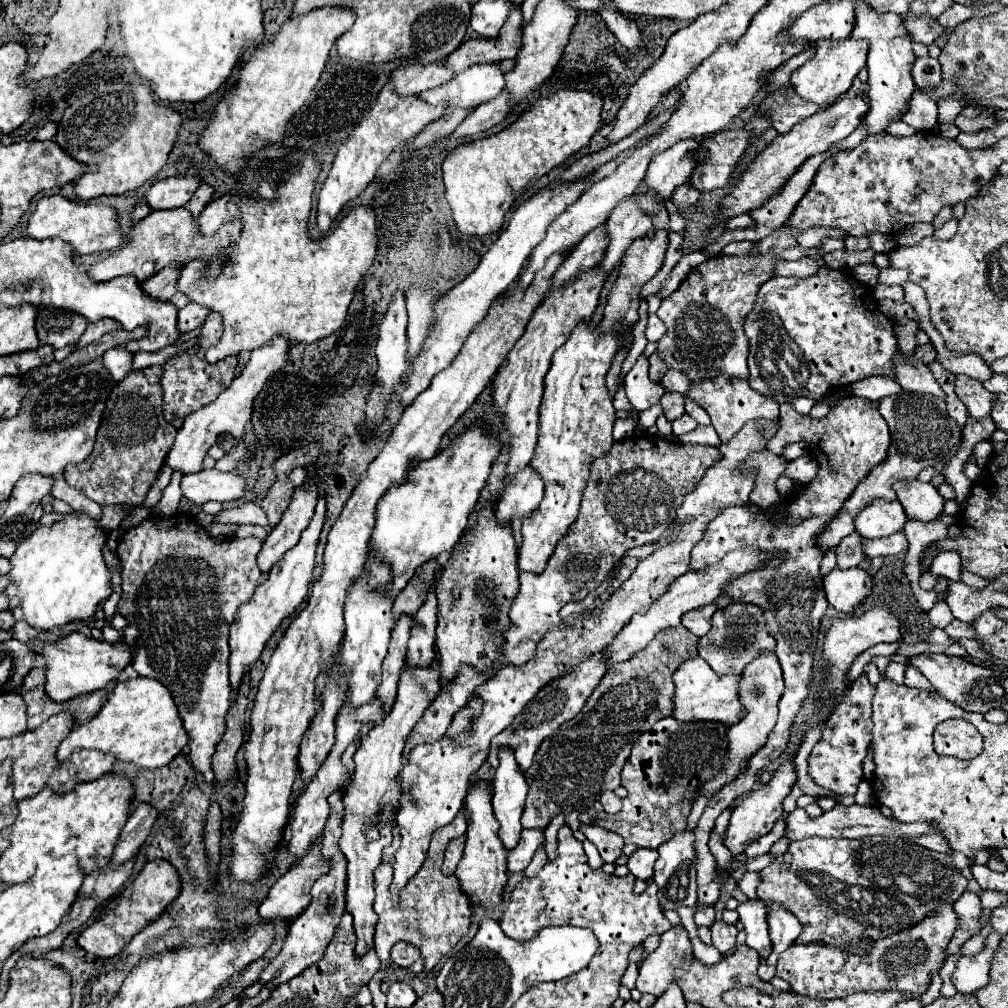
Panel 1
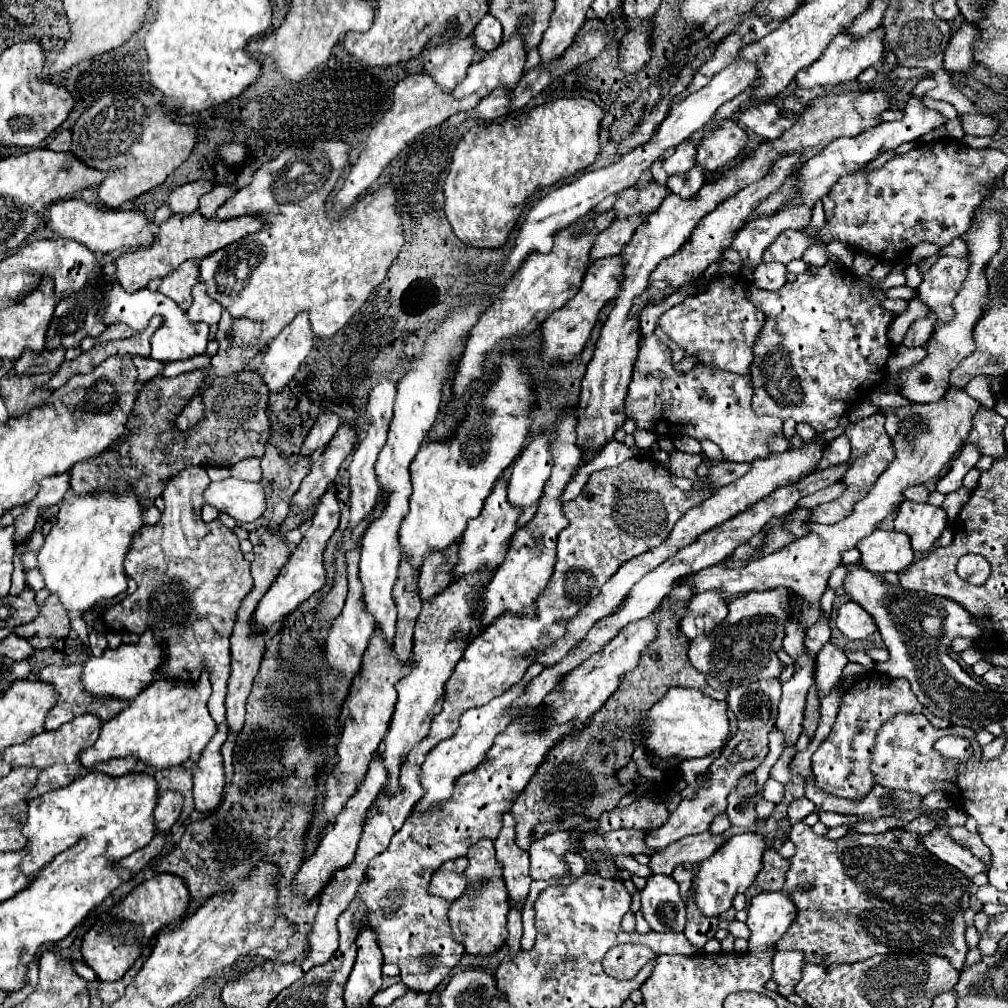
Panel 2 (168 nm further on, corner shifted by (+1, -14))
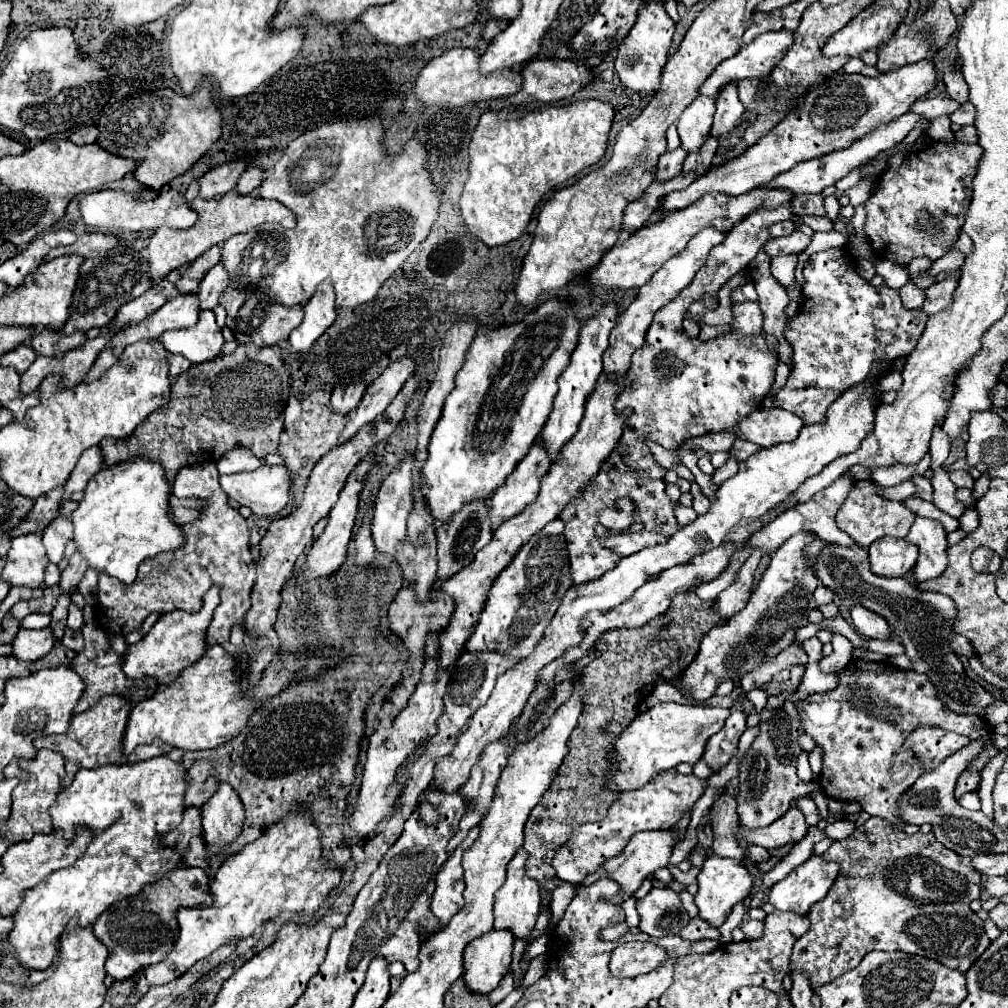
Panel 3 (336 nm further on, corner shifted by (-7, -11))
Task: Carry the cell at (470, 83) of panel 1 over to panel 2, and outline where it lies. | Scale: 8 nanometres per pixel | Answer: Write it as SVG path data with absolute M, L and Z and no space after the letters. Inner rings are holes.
M515 34L507 42L501 42L493 52L487 52L483 60L473 62L465 80L453 90L453 96L463 98L473 92L491 94L501 86L513 88L521 80L525 60L525 42L521 34Z

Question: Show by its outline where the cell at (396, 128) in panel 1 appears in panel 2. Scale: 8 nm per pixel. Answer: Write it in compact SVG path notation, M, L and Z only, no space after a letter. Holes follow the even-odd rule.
M411 74L403 80L399 80L395 84L393 90L393 106L387 110L387 114L373 126L369 140L365 144L365 150L359 154L359 160L355 162L355 166L349 172L349 178L345 180L343 188L339 190L337 198L335 198L335 212L341 212L343 208L349 208L357 196L361 196L375 180L377 176L383 172L383 168L411 142L415 140L419 134L423 134L427 128L435 128L439 124L443 124L449 116L461 112L461 110L469 110L475 108L479 104L481 96L479 94L471 94L467 98L453 98L451 90L441 90L441 86L429 76L429 74Z

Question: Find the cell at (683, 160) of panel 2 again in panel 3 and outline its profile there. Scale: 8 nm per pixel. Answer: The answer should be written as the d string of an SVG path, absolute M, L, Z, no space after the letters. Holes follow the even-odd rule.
M697 97L681 115L677 131L681 137L681 147L687 153L695 153L701 149L705 139L709 137L709 129L713 123L715 103L711 99Z

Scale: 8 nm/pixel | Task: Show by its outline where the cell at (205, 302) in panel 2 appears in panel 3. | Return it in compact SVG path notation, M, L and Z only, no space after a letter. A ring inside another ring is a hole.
M215 265L201 281L201 287L197 291L199 297L199 307L201 309L215 309L219 305L219 297L225 291L229 281L227 271L221 265Z

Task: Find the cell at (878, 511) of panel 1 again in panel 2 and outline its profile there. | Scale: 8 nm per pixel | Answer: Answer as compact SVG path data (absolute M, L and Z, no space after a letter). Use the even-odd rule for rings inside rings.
M875 530L857 544L861 564L873 574L903 572L913 562L913 548L907 534Z

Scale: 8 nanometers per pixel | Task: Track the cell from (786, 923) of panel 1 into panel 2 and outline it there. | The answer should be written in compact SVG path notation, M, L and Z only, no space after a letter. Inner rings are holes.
M777 952L773 958L773 980L779 984L781 996L795 994L795 984L801 980L803 970L803 954L801 952Z

